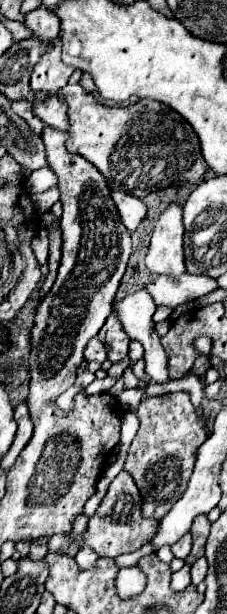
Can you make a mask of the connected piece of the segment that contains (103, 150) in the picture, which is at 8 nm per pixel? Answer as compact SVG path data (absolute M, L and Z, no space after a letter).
M68 84L58 90L60 100L68 102L68 116L70 116L70 138L68 138L68 150L84 156L90 160L106 178L108 186L112 190L122 190L130 196L144 198L152 192L158 192L162 188L168 188L178 182L198 182L206 174L206 162L202 156L200 140L194 132L194 128L172 108L166 104L154 102L154 100L138 100L132 106L126 108L108 108L94 100L90 92L86 92L80 84Z

